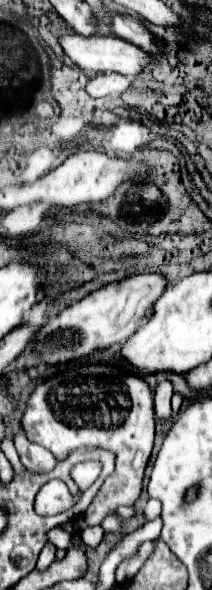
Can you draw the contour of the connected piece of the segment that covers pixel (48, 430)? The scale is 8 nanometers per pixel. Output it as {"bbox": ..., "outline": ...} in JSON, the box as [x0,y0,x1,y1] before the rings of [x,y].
{"bbox":[22,374,154,534],"outline":[[[124,374],[124,378],[116,378],[116,384],[54,384],[46,378],[30,394],[22,426],[28,440],[48,448],[58,462],[84,446],[104,448],[116,454],[116,468],[104,480],[84,518],[78,520],[76,534],[86,526],[102,524],[104,516],[118,506],[134,506],[154,444],[152,392],[138,376]]]}

